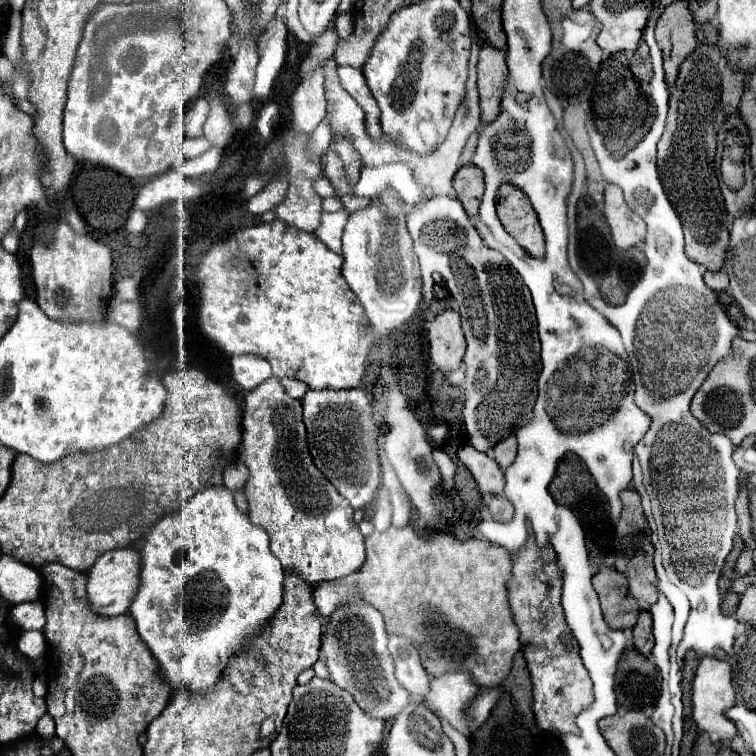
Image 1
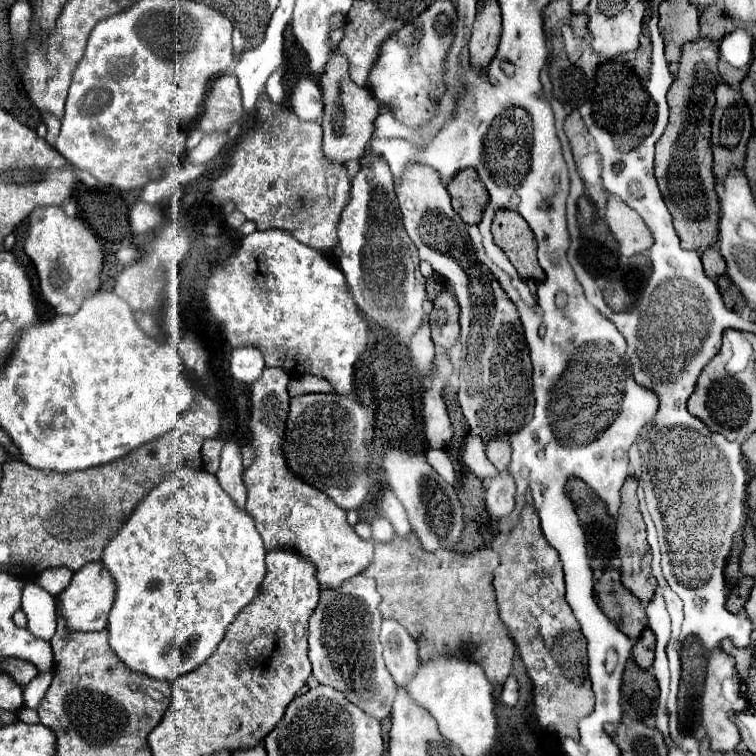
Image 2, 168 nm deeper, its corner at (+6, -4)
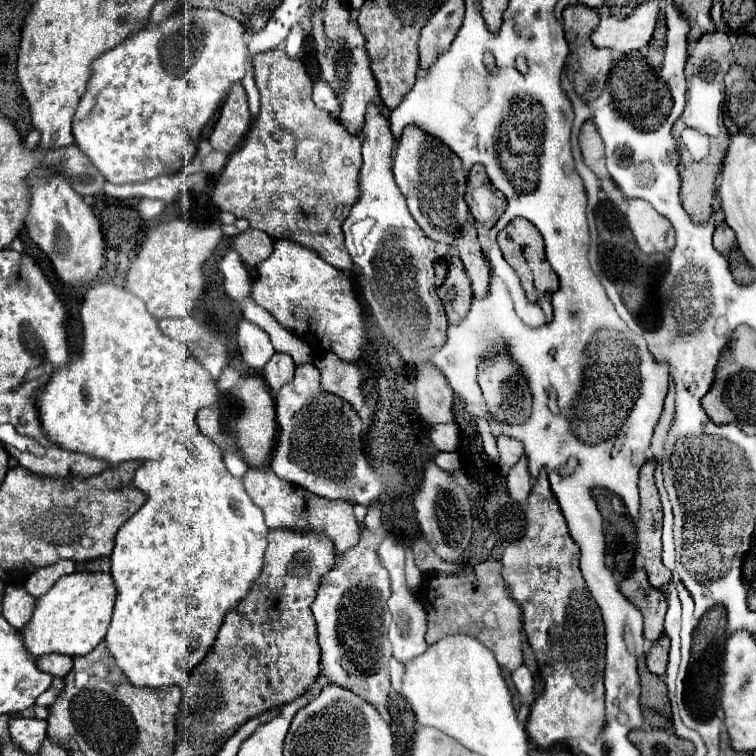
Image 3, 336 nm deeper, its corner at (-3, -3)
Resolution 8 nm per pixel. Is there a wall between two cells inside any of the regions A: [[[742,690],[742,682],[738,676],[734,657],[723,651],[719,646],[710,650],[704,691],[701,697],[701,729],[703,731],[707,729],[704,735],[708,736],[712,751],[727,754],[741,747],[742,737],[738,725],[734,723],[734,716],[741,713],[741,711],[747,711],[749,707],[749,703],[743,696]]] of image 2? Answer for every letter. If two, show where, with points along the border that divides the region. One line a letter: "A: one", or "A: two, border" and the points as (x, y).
A: one

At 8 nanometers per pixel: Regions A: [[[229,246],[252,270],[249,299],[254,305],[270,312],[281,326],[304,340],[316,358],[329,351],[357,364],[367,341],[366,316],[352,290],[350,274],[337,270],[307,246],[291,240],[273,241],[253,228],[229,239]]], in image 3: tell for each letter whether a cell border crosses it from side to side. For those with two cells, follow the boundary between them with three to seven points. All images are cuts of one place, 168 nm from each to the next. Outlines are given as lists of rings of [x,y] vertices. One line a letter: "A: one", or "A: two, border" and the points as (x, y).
A: two, border (273, 241), (269, 254), (253, 270)

